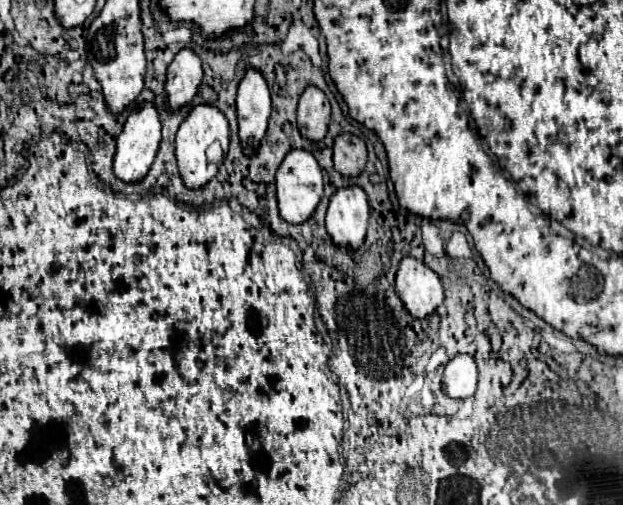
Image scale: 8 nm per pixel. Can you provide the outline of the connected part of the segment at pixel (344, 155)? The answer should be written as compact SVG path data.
M343 133L335 139L333 145L333 163L343 177L357 177L363 173L367 163L365 143L349 133Z

